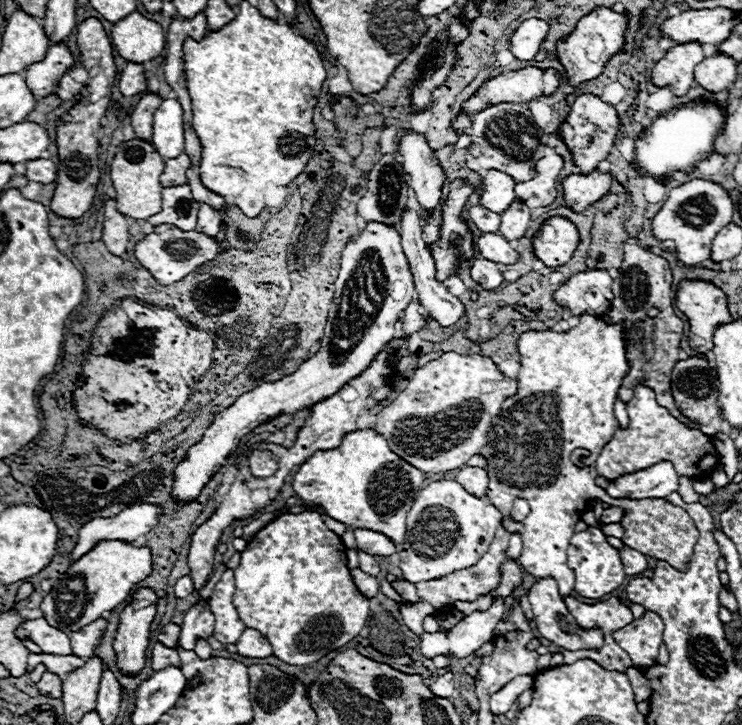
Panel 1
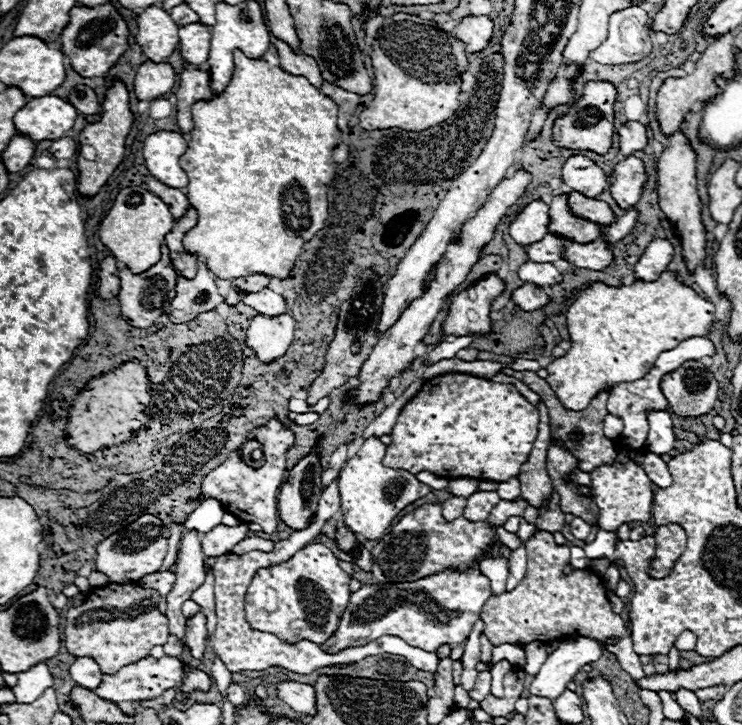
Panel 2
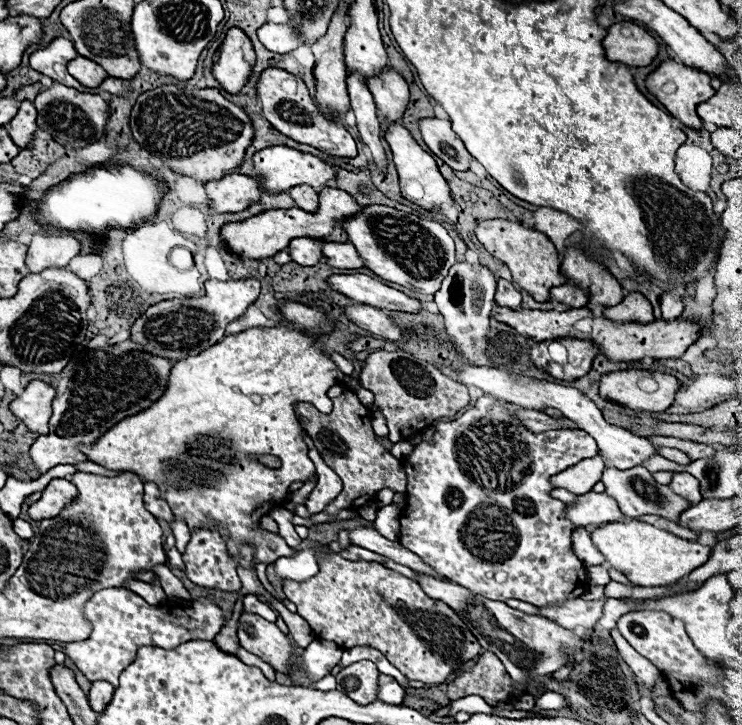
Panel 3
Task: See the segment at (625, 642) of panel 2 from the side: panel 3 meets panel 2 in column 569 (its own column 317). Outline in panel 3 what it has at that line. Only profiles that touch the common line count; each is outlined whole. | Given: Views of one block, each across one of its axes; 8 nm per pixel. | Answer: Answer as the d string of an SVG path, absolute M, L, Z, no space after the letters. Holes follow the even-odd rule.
M318 546L318 566L320 572L314 578L302 584L284 584L286 598L298 606L298 614L310 624L318 638L336 642L340 648L372 646L380 650L410 680L426 684L446 682L448 676L456 672L464 662L484 652L478 640L474 640L474 634L468 630L466 622L448 604L424 594L416 580L410 580L378 562L346 560L332 552L330 546Z

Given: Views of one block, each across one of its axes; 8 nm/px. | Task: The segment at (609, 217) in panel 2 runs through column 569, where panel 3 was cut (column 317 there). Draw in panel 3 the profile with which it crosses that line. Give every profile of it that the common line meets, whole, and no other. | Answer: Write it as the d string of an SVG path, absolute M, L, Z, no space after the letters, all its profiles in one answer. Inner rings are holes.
M300 184L300 186L290 188L290 196L296 202L296 206L300 206L302 210L314 212L314 208L318 206L318 192L314 188L306 186L306 184Z

